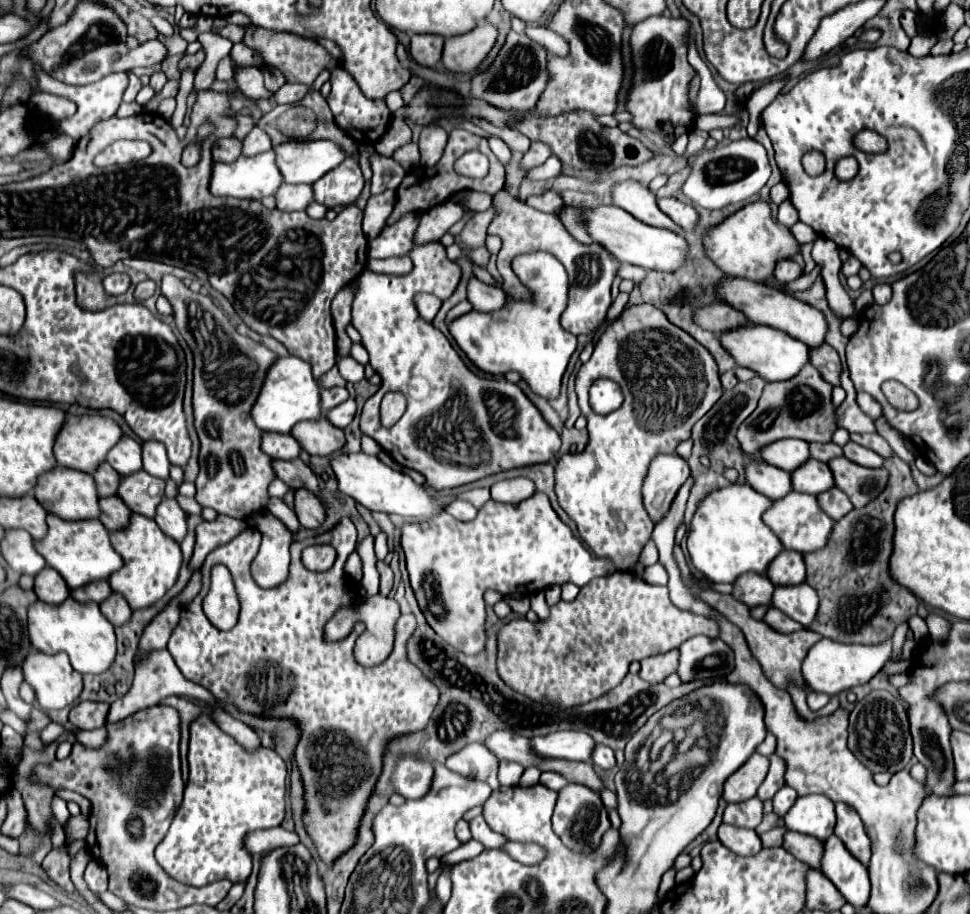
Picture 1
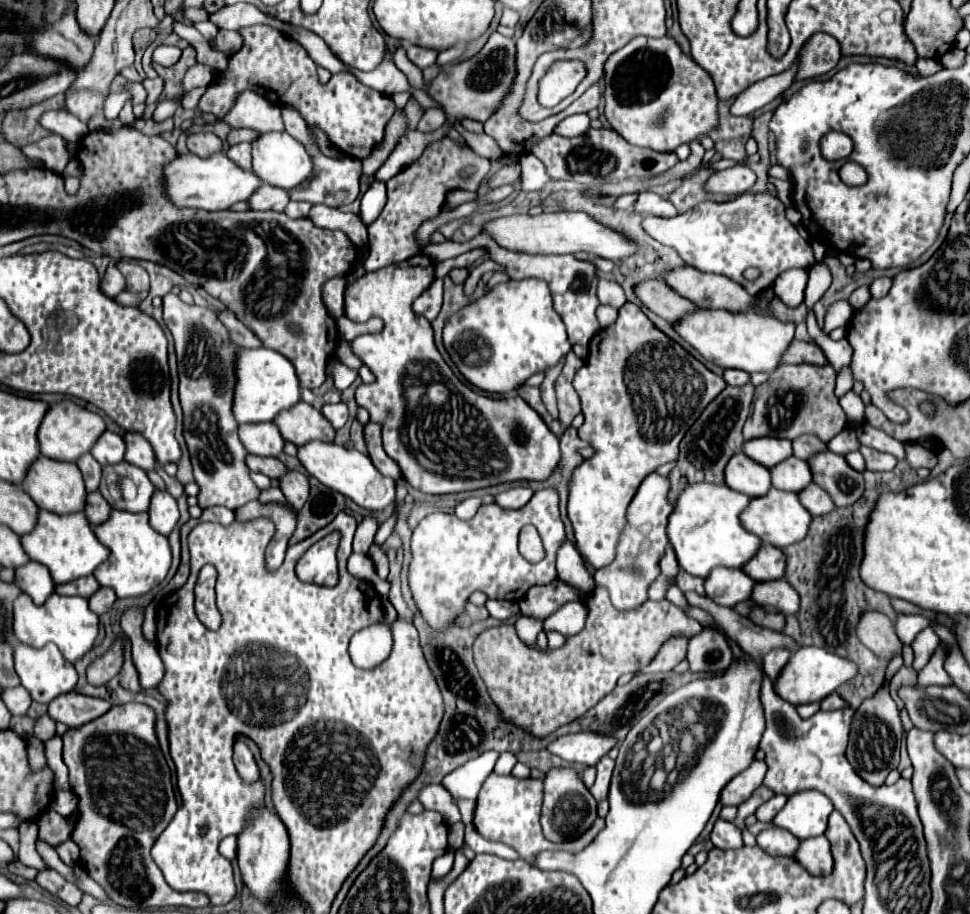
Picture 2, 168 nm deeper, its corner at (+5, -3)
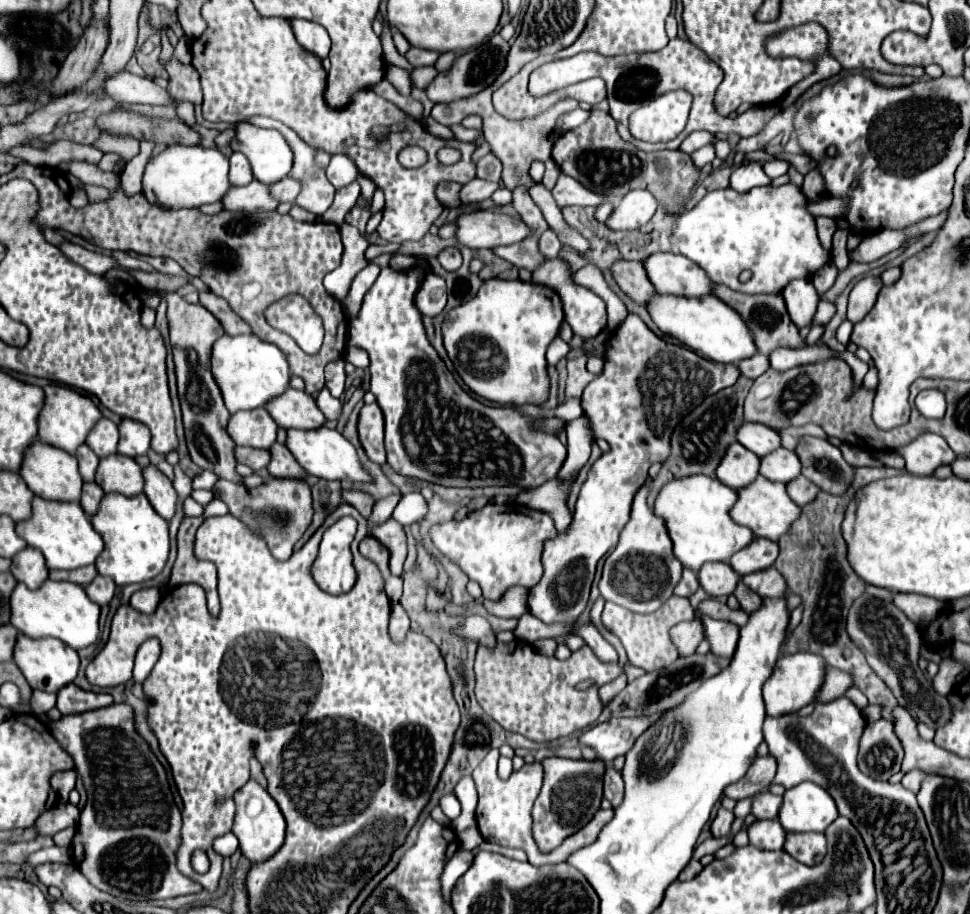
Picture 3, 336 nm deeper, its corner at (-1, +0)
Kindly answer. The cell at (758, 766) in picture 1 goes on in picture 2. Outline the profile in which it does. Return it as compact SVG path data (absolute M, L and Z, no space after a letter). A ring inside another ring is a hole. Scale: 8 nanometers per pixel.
M752 761L748 769L738 773L720 793L720 803L722 805L740 805L744 803L756 787L762 785L766 775L766 763L764 761Z

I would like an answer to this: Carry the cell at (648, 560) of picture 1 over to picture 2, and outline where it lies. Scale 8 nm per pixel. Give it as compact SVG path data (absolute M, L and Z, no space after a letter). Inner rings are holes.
M652 471L650 475L644 477L642 485L638 487L630 507L628 507L628 525L620 535L616 559L598 569L594 573L596 585L602 585L610 591L612 603L618 609L634 609L642 605L648 597L646 591L650 583L660 575L660 559L664 555L664 549L668 545L668 535L666 535L666 525L668 517L674 511L674 505L668 501L670 493L670 479L668 475L660 475Z

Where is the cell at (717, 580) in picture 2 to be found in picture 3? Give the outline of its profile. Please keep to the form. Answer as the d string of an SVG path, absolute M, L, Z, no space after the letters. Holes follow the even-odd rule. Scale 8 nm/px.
M704 564L698 572L700 586L710 596L730 596L738 584L740 576L728 564Z

